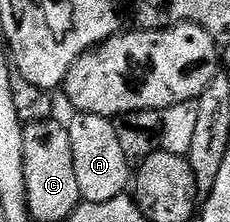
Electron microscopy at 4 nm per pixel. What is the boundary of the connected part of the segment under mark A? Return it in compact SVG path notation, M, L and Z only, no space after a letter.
M81 113L69 120L72 157L76 169L76 185L80 185L83 200L88 203L112 201L123 194L132 183L132 166L124 157L113 122L102 115L84 115Z

